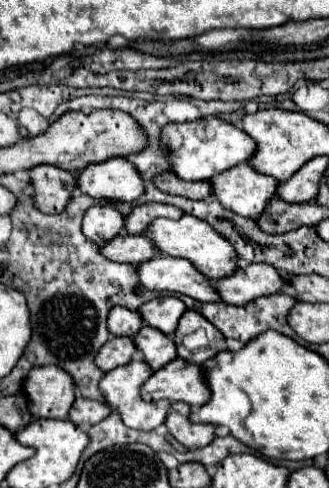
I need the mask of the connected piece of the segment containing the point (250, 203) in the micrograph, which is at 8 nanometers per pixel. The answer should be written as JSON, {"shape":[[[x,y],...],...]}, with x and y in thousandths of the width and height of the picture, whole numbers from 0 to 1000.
{"shape":[[[726,334],[684,355],[635,367],[647,404],[702,428],[708,436],[757,449],[781,449],[805,420],[836,404],[842,371],[830,363],[781,355],[757,334]]]}

